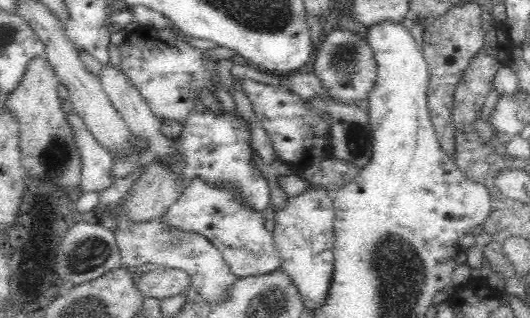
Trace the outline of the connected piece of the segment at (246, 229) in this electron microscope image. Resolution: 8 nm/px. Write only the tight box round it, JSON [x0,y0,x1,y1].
[159,177,282,278]

